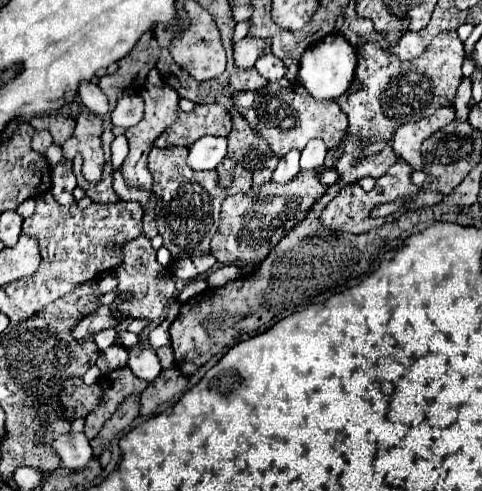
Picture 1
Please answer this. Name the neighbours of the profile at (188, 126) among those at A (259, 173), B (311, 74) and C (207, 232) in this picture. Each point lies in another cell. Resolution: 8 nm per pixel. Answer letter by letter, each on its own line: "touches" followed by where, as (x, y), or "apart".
A: touches (231, 123)
B: apart
C: touches (172, 145)

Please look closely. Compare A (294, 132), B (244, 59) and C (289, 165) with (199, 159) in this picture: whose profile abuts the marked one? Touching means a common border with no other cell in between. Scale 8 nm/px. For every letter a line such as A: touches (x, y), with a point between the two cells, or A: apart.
A: apart
B: apart
C: apart

